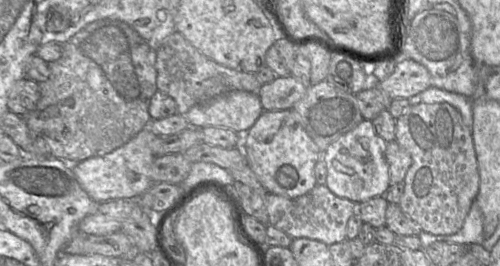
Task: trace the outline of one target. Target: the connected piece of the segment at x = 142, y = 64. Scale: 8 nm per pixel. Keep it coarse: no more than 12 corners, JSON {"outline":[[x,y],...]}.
{"outline":[[94,21],[21,117],[69,164],[149,126],[157,51]]}

